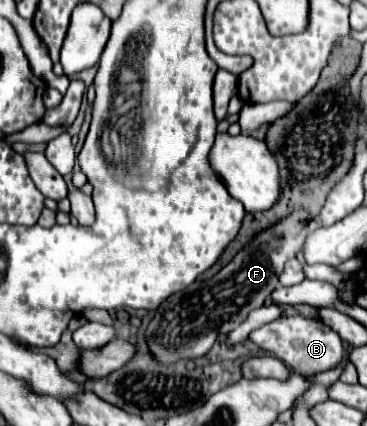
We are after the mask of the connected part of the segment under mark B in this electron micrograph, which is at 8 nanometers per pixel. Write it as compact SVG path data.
M301 314L281 316L273 322L263 324L261 328L255 328L251 332L251 340L259 344L261 348L269 350L279 360L283 360L291 370L295 370L297 374L305 374L305 376L337 366L339 358L343 356L343 342L339 334L333 328L329 328L325 322L315 320L315 318L305 318Z

